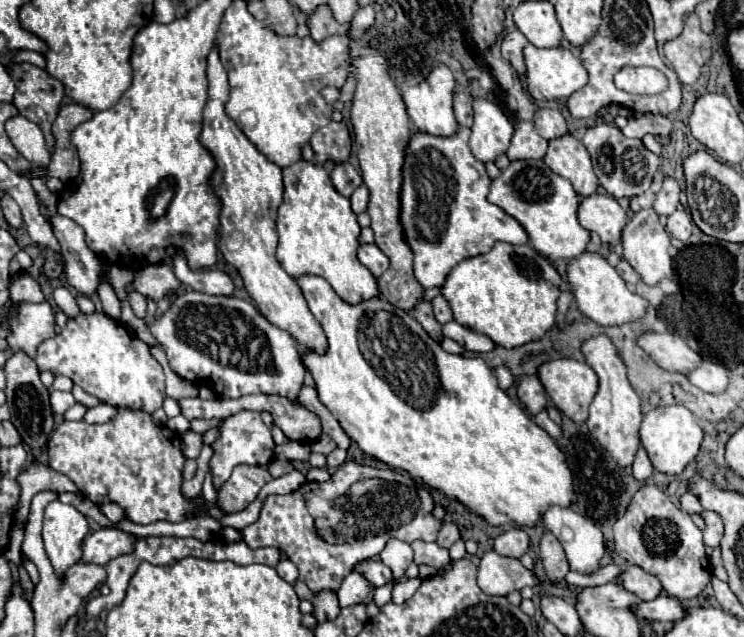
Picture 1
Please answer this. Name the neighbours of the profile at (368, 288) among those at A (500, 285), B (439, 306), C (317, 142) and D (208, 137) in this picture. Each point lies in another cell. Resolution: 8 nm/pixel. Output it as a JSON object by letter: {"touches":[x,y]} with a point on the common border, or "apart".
{"A":"apart","B":"apart","C":{"touches":[319,163]},"D":{"touches":[276,229]}}

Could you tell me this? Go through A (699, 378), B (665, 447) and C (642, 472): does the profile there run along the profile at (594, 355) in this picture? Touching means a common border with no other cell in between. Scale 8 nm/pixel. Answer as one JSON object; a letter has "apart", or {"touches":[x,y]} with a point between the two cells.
{"A":"apart","B":{"touches":[638,431]},"C":{"touches":[634,457]}}

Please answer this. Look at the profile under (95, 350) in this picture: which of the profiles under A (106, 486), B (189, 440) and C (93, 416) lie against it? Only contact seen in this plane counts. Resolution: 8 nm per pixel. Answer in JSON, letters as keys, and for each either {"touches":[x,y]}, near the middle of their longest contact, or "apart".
{"A":{"touches":[135,409]},"B":"apart","C":{"touches":[109,404]}}

